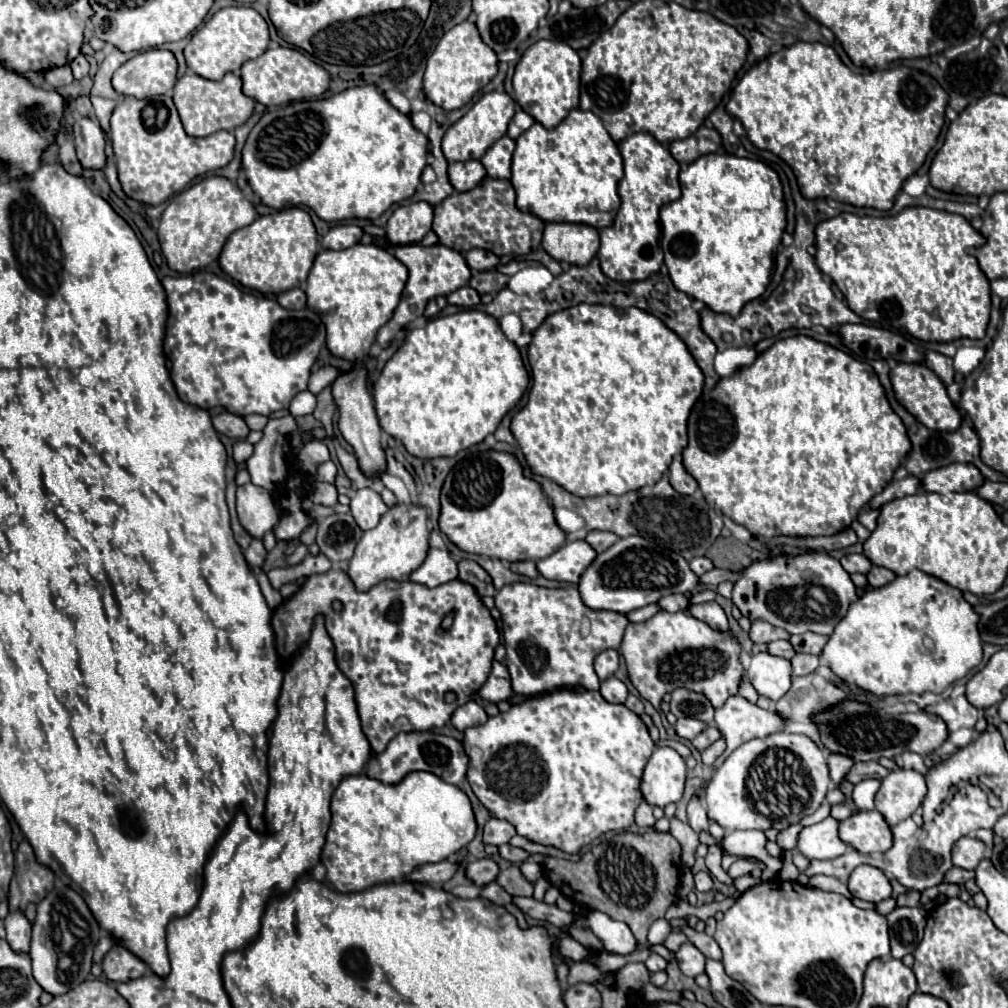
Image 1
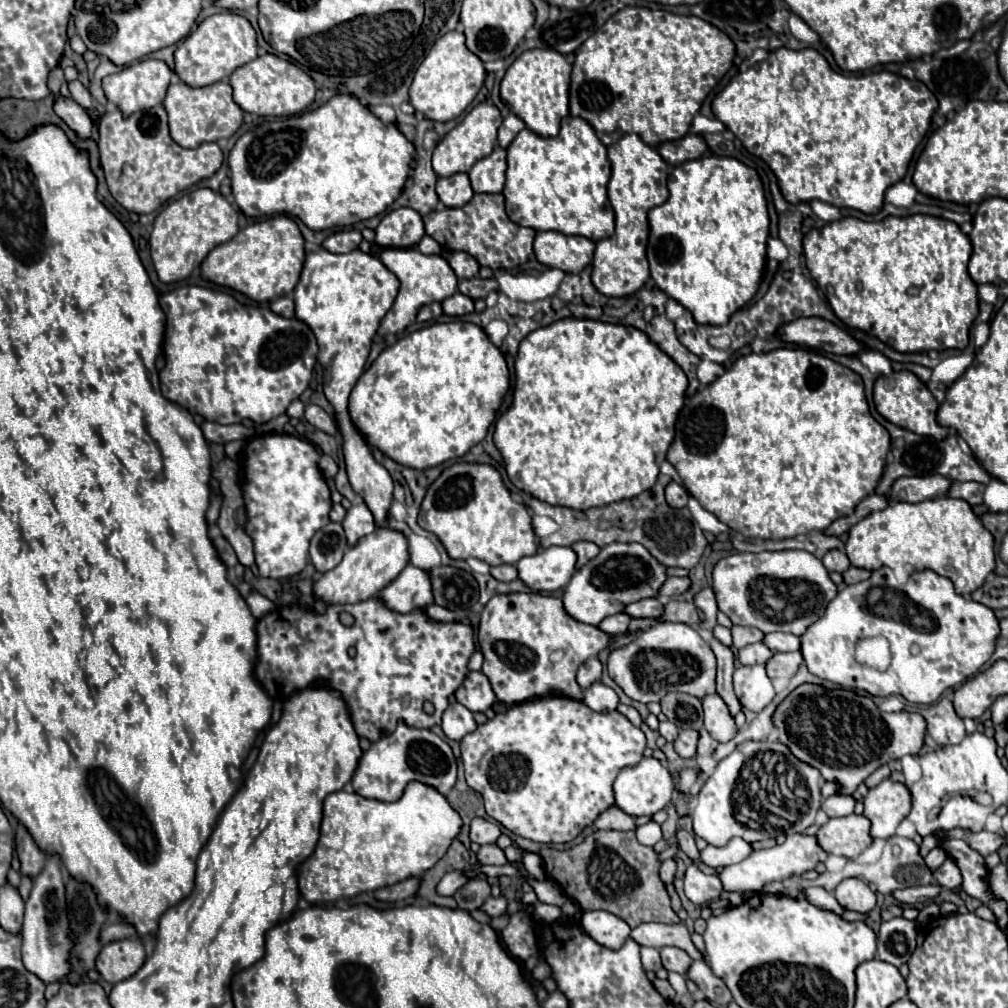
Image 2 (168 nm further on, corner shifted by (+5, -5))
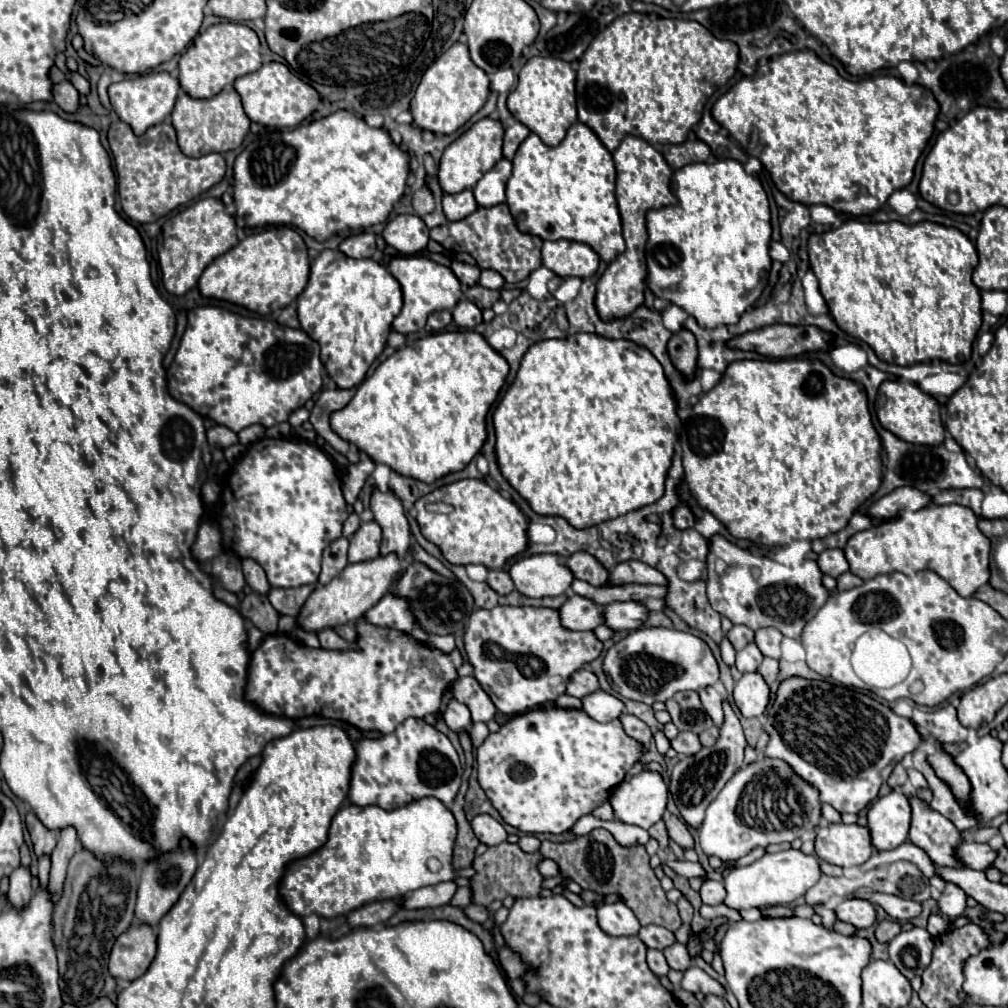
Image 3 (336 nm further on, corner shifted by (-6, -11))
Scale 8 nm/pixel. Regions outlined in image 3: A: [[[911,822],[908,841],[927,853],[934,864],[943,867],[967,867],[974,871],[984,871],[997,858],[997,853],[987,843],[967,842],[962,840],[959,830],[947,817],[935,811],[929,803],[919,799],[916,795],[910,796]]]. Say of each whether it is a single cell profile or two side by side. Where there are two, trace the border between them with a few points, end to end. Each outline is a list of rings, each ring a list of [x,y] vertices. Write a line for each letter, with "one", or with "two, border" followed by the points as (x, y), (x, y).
A: two, border (962, 840), (953, 851), (954, 857), (962, 865)

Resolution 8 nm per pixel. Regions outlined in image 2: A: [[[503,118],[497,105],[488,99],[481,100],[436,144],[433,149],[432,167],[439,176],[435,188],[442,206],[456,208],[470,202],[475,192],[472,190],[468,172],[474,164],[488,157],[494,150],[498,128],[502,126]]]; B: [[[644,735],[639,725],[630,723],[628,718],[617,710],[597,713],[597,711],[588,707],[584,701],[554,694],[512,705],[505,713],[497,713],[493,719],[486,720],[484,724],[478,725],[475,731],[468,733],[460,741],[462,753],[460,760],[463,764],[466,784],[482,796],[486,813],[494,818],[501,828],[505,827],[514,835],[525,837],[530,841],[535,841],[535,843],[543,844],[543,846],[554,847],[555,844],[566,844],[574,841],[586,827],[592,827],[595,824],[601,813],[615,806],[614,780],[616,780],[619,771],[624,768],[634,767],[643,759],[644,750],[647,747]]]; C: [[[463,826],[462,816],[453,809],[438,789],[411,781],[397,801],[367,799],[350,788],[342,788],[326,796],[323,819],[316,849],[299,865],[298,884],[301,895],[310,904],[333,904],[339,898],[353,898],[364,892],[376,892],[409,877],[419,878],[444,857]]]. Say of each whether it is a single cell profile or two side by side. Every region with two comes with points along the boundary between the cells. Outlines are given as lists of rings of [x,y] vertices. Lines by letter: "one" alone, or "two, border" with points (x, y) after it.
A: two, border (467, 173), (461, 171), (439, 177)
B: one
C: one

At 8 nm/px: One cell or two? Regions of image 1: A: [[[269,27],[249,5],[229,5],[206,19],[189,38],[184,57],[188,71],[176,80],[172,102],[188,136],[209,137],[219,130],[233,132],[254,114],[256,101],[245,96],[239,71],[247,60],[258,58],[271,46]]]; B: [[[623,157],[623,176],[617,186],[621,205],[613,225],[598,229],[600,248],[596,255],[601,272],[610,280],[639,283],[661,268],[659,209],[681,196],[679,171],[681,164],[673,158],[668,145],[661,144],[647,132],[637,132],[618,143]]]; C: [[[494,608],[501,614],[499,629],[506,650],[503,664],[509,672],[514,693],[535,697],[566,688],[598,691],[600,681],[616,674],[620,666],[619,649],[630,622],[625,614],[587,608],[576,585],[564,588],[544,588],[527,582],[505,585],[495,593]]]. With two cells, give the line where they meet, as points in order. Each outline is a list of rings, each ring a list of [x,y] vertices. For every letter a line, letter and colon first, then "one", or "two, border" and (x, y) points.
A: two, border (189, 70), (213, 80), (221, 79), (229, 71), (238, 74)
B: one
C: two, border (618, 650), (616, 648), (605, 649), (594, 658), (592, 668), (600, 680)

